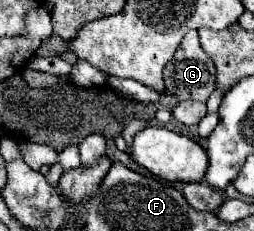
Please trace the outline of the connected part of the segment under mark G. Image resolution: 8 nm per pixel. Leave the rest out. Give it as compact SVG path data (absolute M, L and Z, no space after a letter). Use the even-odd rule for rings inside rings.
M189 30L173 60L163 68L165 90L179 100L207 102L215 90L215 64L199 44L197 30Z

